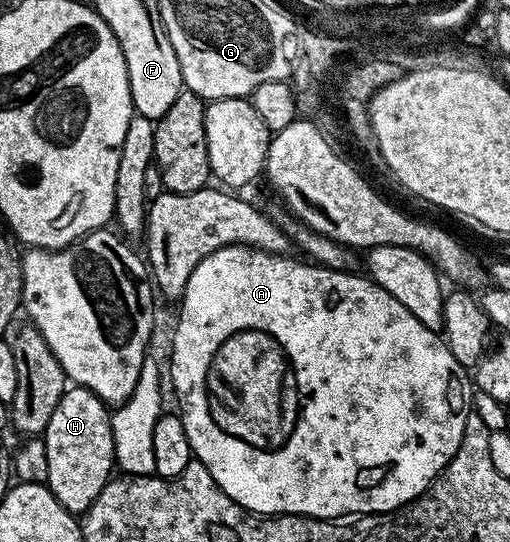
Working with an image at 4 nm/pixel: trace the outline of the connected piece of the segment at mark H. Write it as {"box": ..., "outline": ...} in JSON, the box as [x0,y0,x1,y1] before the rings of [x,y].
{"box":[41,386,115,515],"outline":[[[70,386],[49,417],[41,438],[49,466],[46,486],[66,511],[82,515],[100,496],[115,469],[115,442],[108,406],[91,390]]]}

